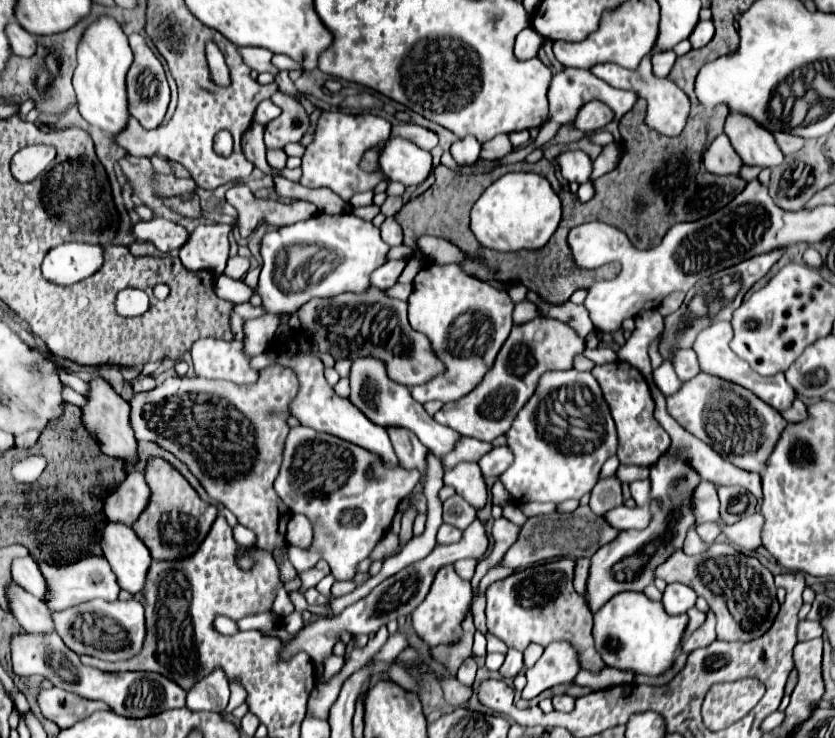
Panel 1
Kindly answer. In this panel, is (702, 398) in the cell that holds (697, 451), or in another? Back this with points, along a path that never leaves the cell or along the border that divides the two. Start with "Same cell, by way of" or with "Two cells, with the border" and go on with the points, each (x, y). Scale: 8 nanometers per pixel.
Two cells, with the border (666, 397), (669, 414), (687, 432), (703, 441), (728, 463), (738, 466), (743, 470), (760, 473)

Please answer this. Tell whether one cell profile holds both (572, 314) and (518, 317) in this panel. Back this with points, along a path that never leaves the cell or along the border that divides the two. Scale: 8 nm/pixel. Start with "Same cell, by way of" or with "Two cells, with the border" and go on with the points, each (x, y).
Two cells, with the border (526, 299), (530, 303), (532, 303), (534, 307), (537, 307), (539, 316)

